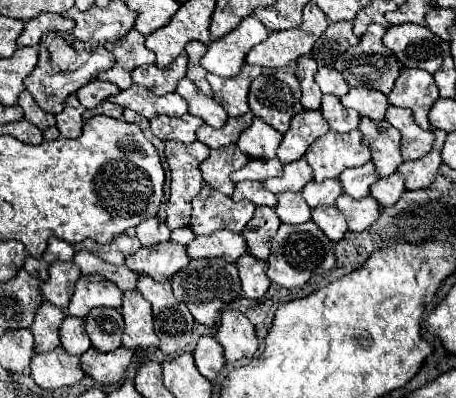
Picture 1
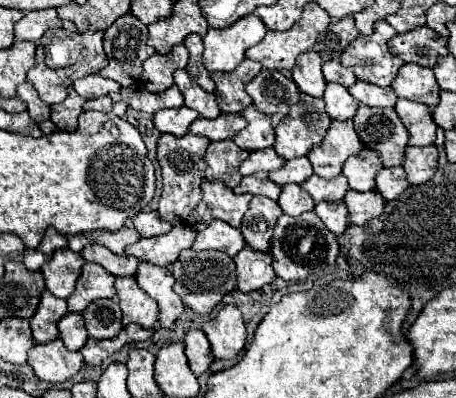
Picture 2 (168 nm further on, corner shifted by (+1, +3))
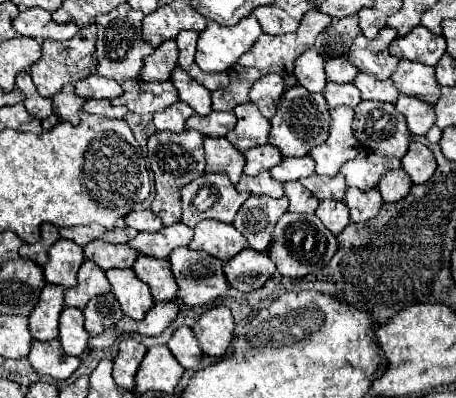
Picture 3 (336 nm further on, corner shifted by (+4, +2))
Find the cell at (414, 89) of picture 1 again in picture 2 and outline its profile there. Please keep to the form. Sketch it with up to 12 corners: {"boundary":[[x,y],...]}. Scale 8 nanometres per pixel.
{"boundary":[[400,67],[392,87],[398,97],[436,107],[440,85],[432,69]]}

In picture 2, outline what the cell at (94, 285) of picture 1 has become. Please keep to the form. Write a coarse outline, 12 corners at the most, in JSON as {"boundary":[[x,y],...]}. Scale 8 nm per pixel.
{"boundary":[[86,263],[68,297],[80,313],[94,299],[116,297],[116,277],[98,263]]}

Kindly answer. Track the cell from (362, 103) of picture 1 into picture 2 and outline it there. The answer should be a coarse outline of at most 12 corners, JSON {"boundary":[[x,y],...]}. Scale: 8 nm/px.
{"boundary":[[356,81],[348,89],[368,107],[394,107],[394,89]]}

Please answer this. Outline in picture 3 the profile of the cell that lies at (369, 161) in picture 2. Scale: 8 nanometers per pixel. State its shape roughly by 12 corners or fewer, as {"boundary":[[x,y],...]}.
{"boundary":[[361,150],[341,166],[347,186],[371,190],[399,160]]}

